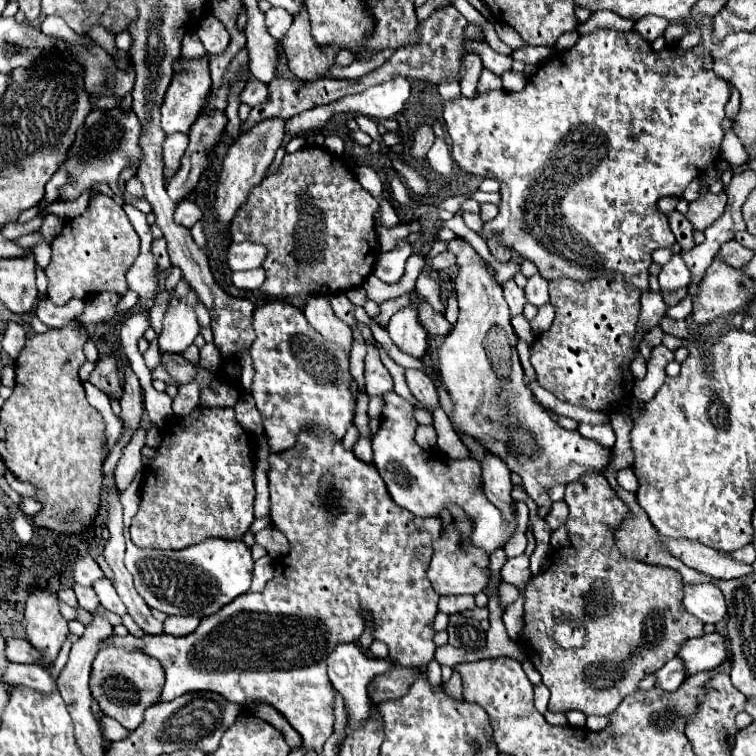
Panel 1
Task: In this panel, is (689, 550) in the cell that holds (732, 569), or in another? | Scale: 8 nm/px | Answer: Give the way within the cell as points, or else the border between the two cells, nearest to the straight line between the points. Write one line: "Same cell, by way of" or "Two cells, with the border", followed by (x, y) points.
Same cell, by way of (690, 553)

